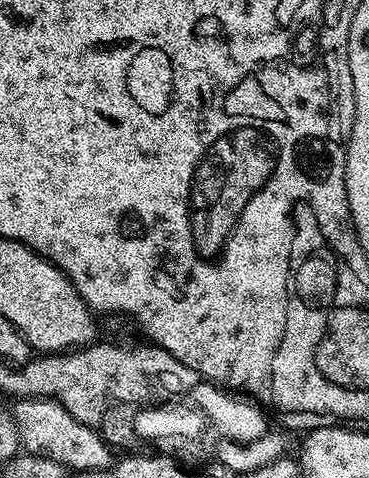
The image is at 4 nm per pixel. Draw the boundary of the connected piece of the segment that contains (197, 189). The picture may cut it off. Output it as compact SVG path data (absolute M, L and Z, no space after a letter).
M249 123L231 125L231 129L223 129L219 137L207 141L207 149L203 149L199 157L195 157L195 165L191 165L191 177L187 177L187 233L191 233L191 249L195 253L195 261L200 261L202 265L209 267L218 267L222 263L223 257L227 257L227 249L231 249L231 241L235 241L235 233L239 233L239 225L243 225L243 213L247 213L247 205L251 205L251 201L255 201L255 197L259 197L259 193L264 193L272 183L277 183L279 161L283 160L285 160L283 144L279 142L279 137L275 137L275 133L271 133L271 129L267 129L267 125Z

